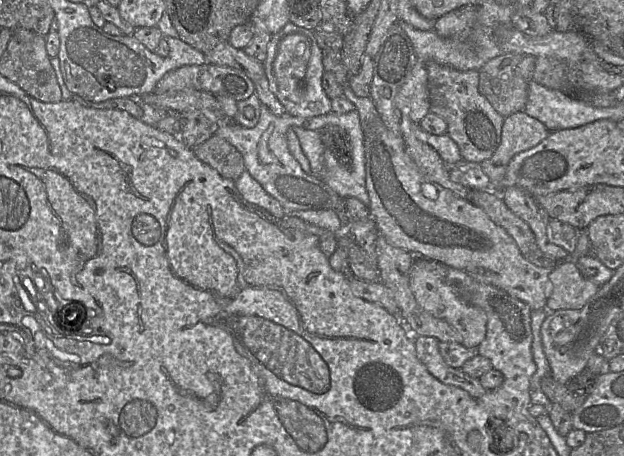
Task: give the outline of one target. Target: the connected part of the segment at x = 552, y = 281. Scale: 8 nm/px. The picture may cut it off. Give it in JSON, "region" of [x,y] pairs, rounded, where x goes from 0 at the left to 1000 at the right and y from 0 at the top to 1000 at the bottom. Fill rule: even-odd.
{"region":[[[896,572],[880,601],[875,678],[929,678],[954,647],[962,627],[934,607],[921,577]]]}

